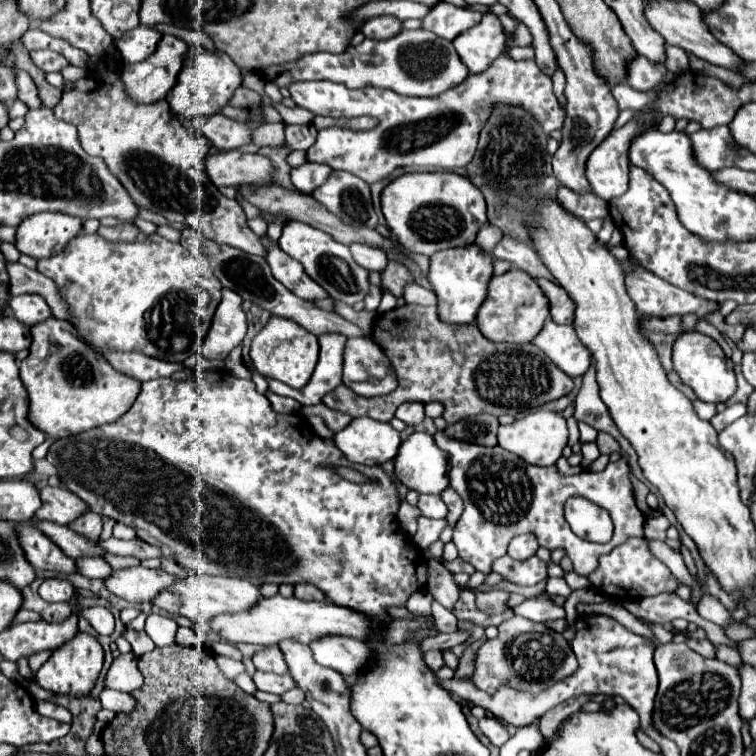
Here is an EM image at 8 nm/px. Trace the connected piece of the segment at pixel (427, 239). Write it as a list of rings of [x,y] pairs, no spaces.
[[[453,172],[403,174],[383,190],[381,206],[397,240],[409,252],[425,256],[475,242],[477,230],[487,224],[487,206],[485,198],[481,198],[481,190],[477,190],[477,186],[473,186],[465,176]]]

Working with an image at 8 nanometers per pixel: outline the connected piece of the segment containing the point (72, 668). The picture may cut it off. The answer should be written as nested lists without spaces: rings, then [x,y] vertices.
[[[77,634],[77,638],[57,648],[53,656],[41,666],[41,670],[37,672],[37,684],[55,696],[69,694],[75,698],[87,698],[95,688],[101,668],[103,668],[103,648],[97,642],[97,638],[89,634]]]

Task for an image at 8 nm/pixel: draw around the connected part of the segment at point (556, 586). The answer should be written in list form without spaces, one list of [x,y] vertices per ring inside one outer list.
[[[549,577],[546,583],[546,592],[550,595],[559,595],[567,598],[572,593],[572,590],[564,578]]]

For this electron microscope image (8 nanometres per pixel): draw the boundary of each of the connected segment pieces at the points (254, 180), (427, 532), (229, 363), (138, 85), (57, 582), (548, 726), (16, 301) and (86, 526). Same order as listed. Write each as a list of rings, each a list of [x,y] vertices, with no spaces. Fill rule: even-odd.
[[[241,150],[217,152],[207,156],[205,172],[217,188],[237,188],[241,184],[261,184],[265,180],[273,180],[273,164],[269,158]]]
[[[425,516],[419,518],[419,528],[413,536],[415,544],[419,544],[419,548],[429,548],[429,544],[437,542],[439,540],[439,534],[441,530],[447,526],[447,520],[429,520]]]
[[[235,348],[235,350],[227,356],[227,360],[225,360],[225,370],[231,372],[233,376],[237,376],[237,378],[251,378],[249,370],[247,370],[245,364],[241,362],[241,348]]]
[[[163,34],[161,42],[157,44],[157,50],[149,58],[145,58],[143,62],[125,66],[125,70],[121,74],[125,94],[129,94],[129,98],[133,98],[133,102],[137,102],[137,104],[149,104],[149,102],[165,100],[169,90],[177,82],[177,74],[183,66],[185,54],[187,54],[187,44],[181,38],[177,38],[173,34]]]
[[[47,578],[39,586],[39,596],[47,602],[67,602],[73,594],[75,594],[75,588],[71,586],[71,582],[63,578]]]
[[[577,696],[577,698],[565,700],[563,704],[551,708],[549,712],[545,712],[545,714],[541,716],[541,720],[539,720],[539,732],[543,734],[543,738],[553,736],[555,730],[557,730],[557,726],[559,726],[571,712],[579,710],[587,700],[589,700],[589,696]]]
[[[25,294],[25,296],[13,296],[9,302],[9,308],[17,320],[21,320],[25,326],[35,326],[37,322],[43,322],[51,316],[47,302],[37,294]]]
[[[87,512],[81,518],[77,518],[75,522],[71,522],[69,528],[73,532],[77,532],[79,536],[91,540],[91,542],[97,542],[99,534],[101,534],[101,516],[93,514],[93,512]]]

